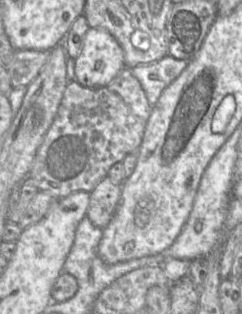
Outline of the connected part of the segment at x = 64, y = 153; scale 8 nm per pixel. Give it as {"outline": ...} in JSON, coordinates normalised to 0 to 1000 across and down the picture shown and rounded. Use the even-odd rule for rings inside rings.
{"outline":[[[533,213],[438,274],[364,280],[310,252],[277,264],[223,382],[153,475],[120,561],[161,605],[264,631],[314,608],[372,615],[459,529],[583,462],[628,338]]]}

